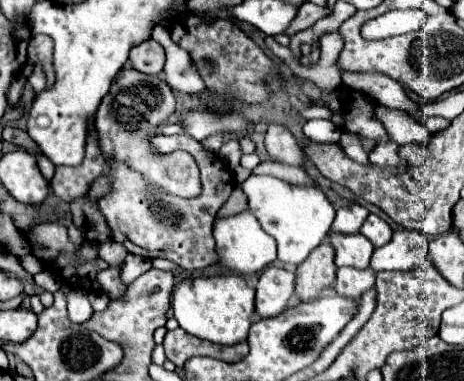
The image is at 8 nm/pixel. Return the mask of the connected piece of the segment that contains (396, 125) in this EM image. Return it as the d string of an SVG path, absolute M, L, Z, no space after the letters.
M378 105L376 113L378 113L376 117L382 121L386 133L390 135L390 139L398 145L424 143L430 139L430 131L422 123L418 123L416 119L408 117L406 111L390 109L386 105Z

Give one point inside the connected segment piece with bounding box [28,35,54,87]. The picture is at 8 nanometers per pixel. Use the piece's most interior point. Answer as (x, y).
(40, 49)

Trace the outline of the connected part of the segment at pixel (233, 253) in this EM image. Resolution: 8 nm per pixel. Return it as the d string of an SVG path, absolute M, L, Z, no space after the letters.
M242 211L234 217L226 217L222 221L216 221L214 225L214 239L216 239L216 253L218 253L218 265L228 273L238 275L256 275L262 269L266 269L272 261L276 261L276 241L264 233L260 223L250 211Z

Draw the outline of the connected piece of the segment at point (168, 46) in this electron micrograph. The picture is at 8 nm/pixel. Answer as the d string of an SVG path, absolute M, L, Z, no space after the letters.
M156 25L152 29L152 39L166 49L166 65L164 65L166 83L174 91L180 91L186 95L202 95L206 91L206 85L196 73L196 67L192 65L192 59L188 57L188 53L180 45L172 43L170 33L162 25Z

